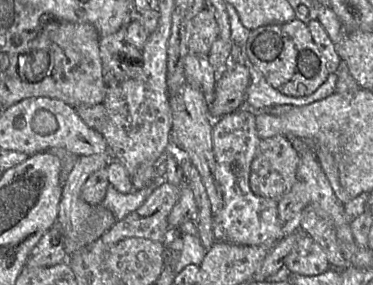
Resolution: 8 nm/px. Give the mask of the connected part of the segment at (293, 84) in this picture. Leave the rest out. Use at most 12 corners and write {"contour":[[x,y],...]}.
{"contour":[[297,19],[251,30],[247,61],[277,91],[314,93],[327,61]]}

